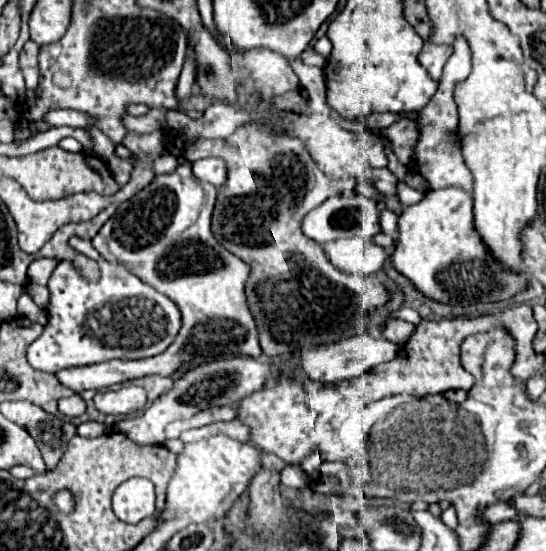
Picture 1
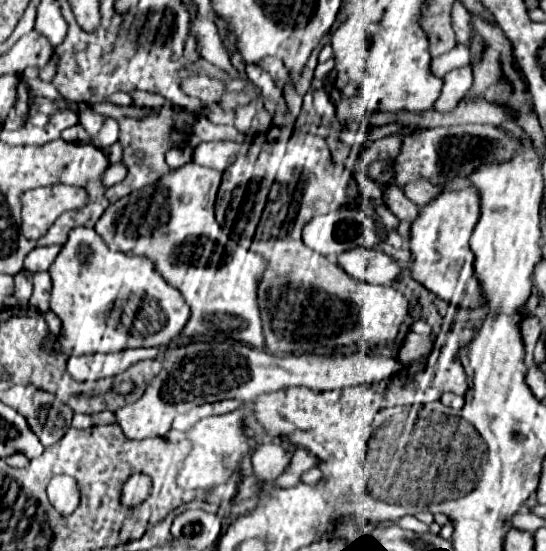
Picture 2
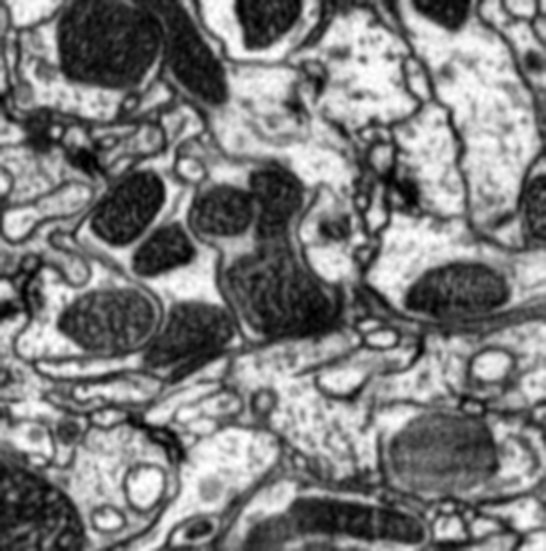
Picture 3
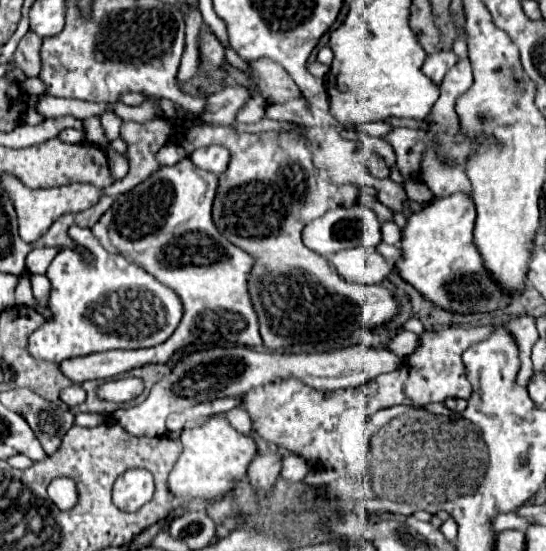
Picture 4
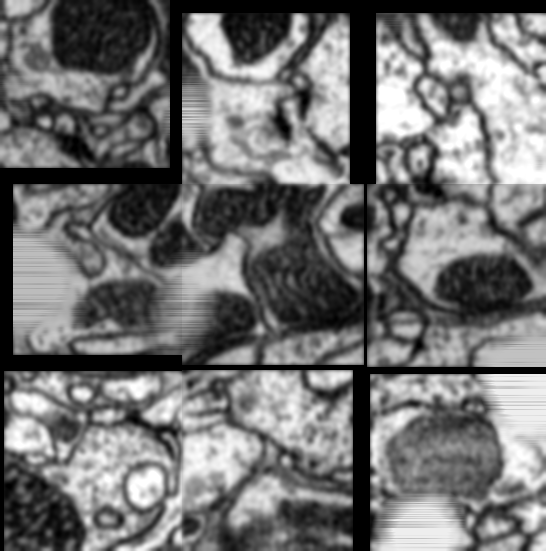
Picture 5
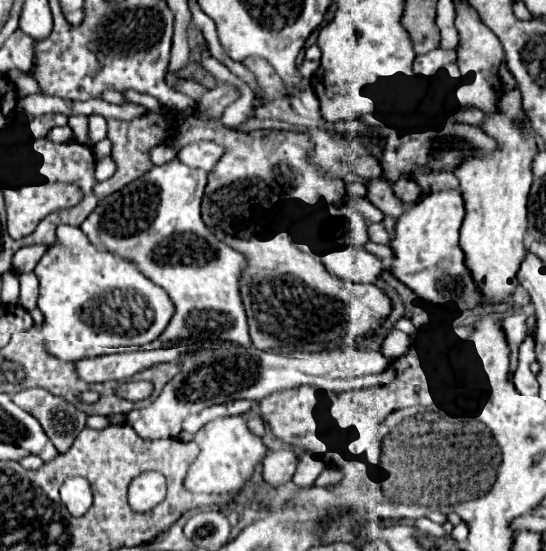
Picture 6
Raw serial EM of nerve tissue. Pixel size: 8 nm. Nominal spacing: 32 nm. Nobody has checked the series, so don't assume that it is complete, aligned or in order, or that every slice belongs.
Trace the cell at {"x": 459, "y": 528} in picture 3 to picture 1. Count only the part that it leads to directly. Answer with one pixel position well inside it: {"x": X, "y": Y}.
{"x": 440, "y": 546}

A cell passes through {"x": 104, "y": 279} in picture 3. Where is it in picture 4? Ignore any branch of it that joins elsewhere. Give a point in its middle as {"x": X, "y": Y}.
{"x": 84, "y": 321}

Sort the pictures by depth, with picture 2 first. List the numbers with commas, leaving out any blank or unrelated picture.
2, 6, 4, 1, 5, 3

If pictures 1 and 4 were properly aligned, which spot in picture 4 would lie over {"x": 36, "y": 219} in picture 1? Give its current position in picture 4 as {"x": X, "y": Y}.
{"x": 35, "y": 209}

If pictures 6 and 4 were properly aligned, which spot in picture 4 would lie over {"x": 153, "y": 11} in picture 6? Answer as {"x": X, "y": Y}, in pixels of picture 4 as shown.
{"x": 166, "y": 12}

